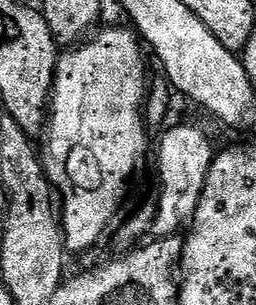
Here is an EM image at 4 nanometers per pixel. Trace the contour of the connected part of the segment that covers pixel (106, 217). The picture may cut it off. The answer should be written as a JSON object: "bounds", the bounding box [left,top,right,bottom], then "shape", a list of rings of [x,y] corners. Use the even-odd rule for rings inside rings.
{"bounds":[40,27,147,253],"shape":[[[125,27],[106,28],[102,33],[99,31],[85,42],[63,51],[58,57],[58,67],[54,69],[54,90],[50,93],[44,129],[46,145],[41,145],[40,155],[46,177],[62,198],[62,228],[66,231],[66,246],[71,253],[88,251],[109,230],[110,223],[112,228],[114,215],[122,208],[126,187],[146,152],[147,53],[133,27]]]}

